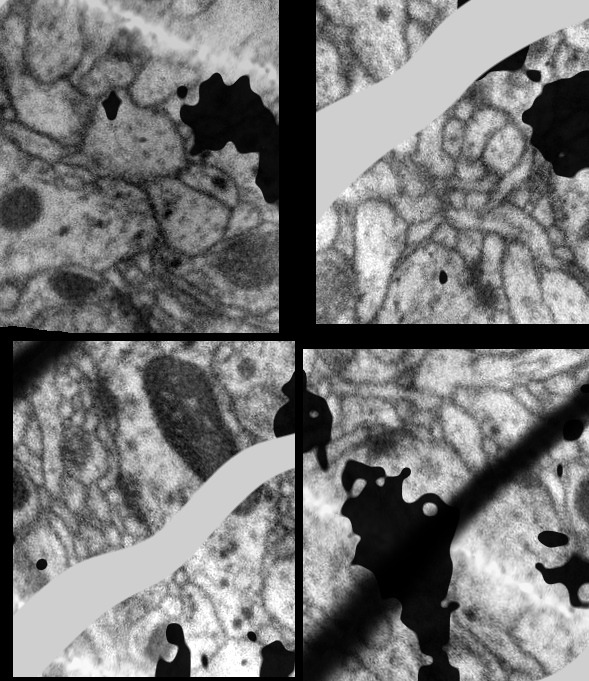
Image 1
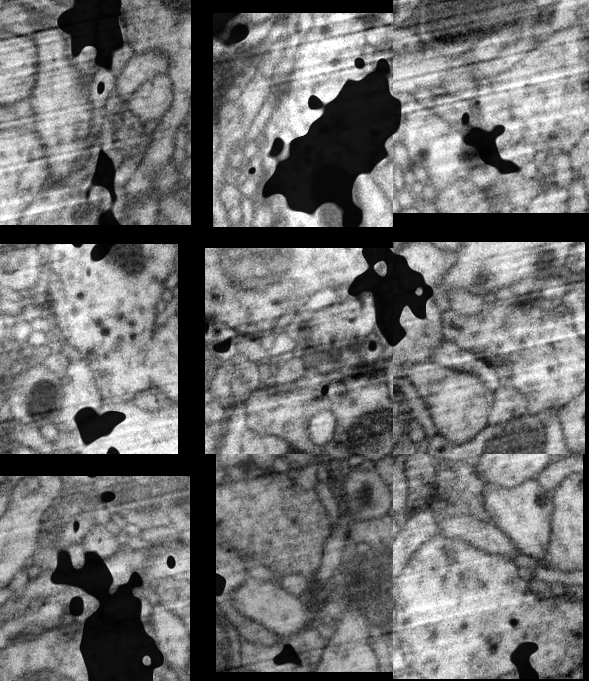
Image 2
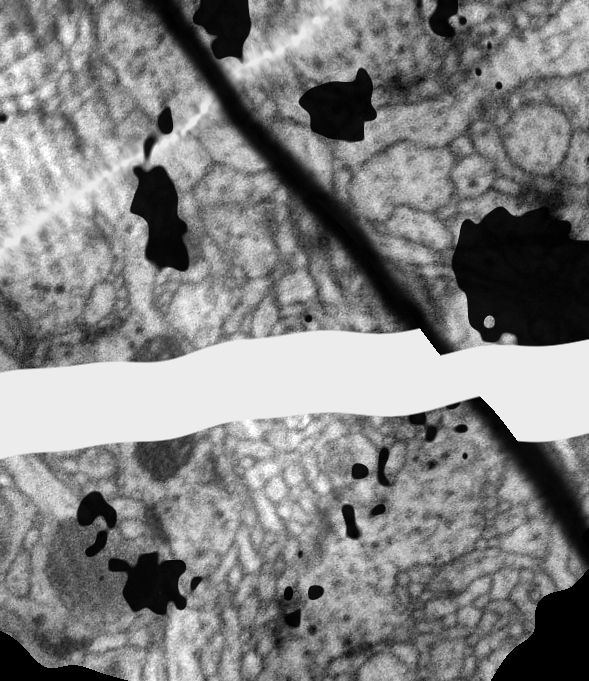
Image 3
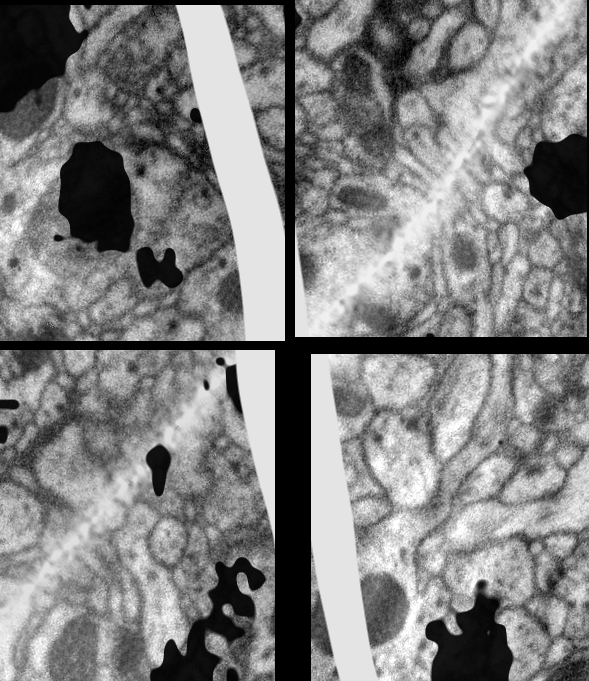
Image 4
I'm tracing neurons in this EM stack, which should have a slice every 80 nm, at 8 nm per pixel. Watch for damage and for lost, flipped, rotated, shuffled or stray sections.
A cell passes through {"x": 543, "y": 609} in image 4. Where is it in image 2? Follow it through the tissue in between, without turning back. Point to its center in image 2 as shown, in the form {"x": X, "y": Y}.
{"x": 451, "y": 356}

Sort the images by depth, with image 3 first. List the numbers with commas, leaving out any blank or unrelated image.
3, 2, 1, 4

